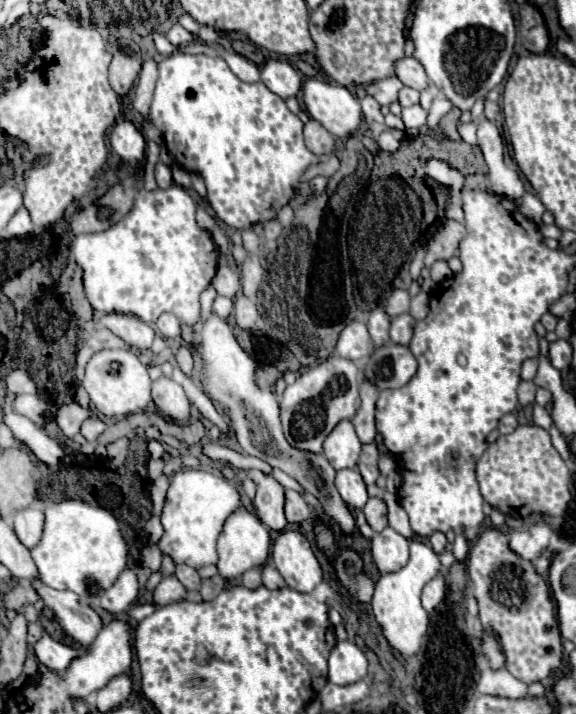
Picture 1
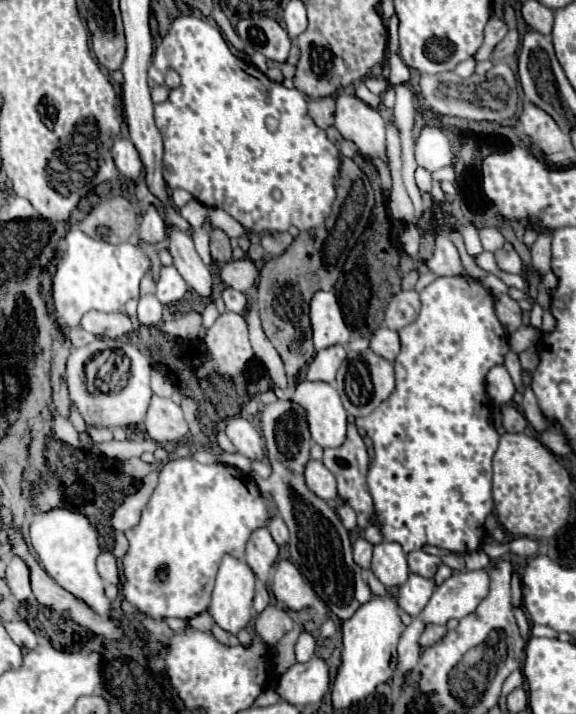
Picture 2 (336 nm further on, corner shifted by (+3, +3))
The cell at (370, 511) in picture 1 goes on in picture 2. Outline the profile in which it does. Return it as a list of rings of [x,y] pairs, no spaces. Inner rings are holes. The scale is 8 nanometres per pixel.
[[[359,537],[353,545],[353,559],[355,563],[361,567],[361,569],[369,569],[371,565],[371,551],[373,551],[373,545],[369,545],[363,537]]]

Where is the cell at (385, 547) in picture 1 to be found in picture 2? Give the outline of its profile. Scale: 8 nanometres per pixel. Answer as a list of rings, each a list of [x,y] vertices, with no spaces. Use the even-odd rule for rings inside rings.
[[[379,543],[373,547],[373,561],[371,561],[371,569],[375,573],[375,577],[387,587],[401,587],[407,577],[409,577],[409,569],[407,569],[407,557],[401,549],[401,545],[397,543]]]

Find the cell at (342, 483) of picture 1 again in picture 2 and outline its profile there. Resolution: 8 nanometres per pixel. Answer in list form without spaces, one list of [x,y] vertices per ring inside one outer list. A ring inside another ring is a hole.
[[[307,461],[305,465],[305,483],[307,487],[321,499],[331,501],[337,499],[337,481],[321,461]]]

